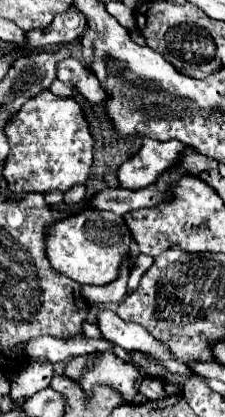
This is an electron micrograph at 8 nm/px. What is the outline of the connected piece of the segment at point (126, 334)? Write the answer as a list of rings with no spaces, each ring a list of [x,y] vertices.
[[[100,311],[98,313],[98,327],[102,335],[116,345],[124,347],[126,351],[144,351],[156,359],[168,361],[174,355],[168,351],[164,343],[160,343],[156,337],[152,337],[142,325],[132,321],[122,321],[114,311]]]

